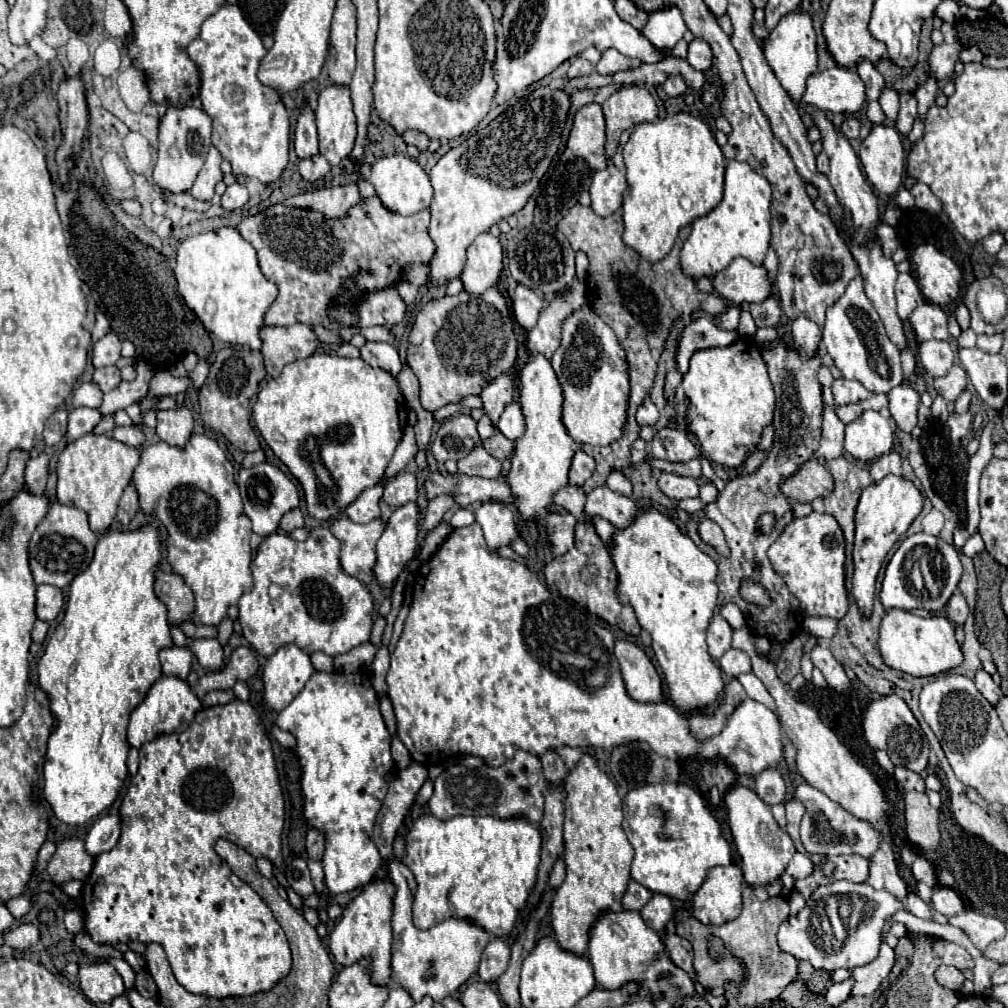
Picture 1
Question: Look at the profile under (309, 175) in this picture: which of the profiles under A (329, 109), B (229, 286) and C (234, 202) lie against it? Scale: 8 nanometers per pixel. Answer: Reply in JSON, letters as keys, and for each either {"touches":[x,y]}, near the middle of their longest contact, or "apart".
{"A":{"touches":[327,160]},"B":"apart","C":"apart"}

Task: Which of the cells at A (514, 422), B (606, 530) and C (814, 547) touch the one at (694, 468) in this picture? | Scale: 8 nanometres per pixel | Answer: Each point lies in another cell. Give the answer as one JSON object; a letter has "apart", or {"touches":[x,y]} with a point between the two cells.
{"A":"apart","B":"apart","C":"apart"}

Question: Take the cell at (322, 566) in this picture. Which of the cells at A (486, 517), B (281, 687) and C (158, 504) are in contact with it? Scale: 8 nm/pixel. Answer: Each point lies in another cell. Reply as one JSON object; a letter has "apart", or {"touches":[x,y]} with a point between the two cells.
{"A":"apart","B":{"touches":[289,644]},"C":{"touches":[252,578]}}

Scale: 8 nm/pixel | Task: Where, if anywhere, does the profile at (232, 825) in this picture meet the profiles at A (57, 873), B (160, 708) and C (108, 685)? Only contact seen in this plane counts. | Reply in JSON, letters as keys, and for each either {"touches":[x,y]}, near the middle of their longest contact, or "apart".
{"A":{"touches":[91,870]},"B":{"touches":[173,732]},"C":{"touches":[126,783]}}

